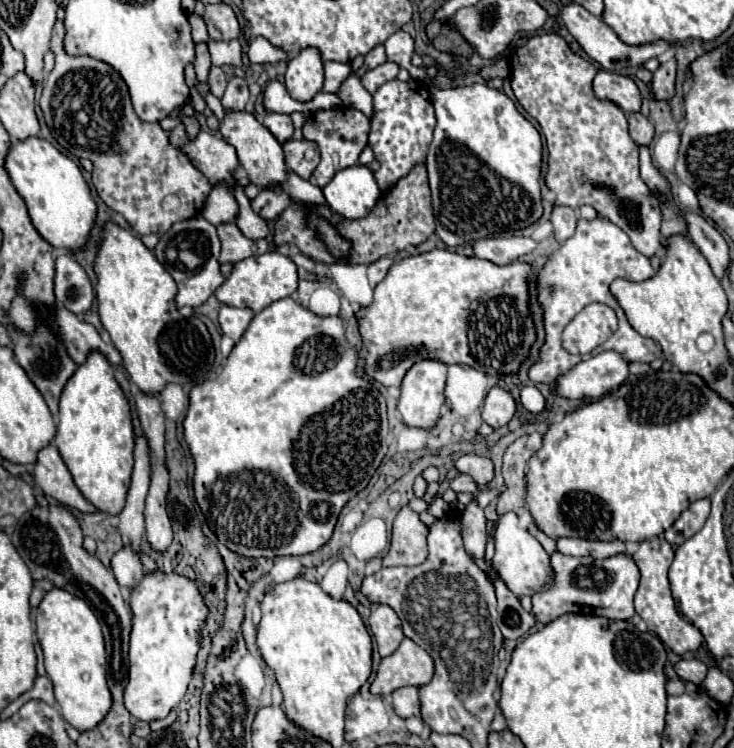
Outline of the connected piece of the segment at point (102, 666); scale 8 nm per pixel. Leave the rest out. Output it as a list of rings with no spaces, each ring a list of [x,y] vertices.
[[[51,589],[37,607],[35,623],[45,655],[45,669],[55,687],[55,699],[63,719],[79,731],[95,729],[111,709],[105,645],[97,617],[83,599],[63,589]]]

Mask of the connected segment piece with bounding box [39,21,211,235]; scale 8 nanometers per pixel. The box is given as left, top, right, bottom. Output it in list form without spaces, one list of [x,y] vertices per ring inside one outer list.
[[[57,21],[53,29],[51,49],[55,53],[55,69],[47,75],[43,85],[43,95],[39,105],[43,109],[47,127],[61,147],[65,147],[75,157],[89,157],[93,161],[93,185],[97,187],[99,197],[117,213],[121,213],[127,223],[141,235],[147,233],[165,233],[173,223],[191,219],[201,213],[205,197],[211,191],[207,177],[197,171],[185,153],[175,149],[169,143],[169,133],[161,129],[159,123],[139,121],[127,93],[127,85],[121,75],[103,61],[81,55],[71,57],[63,51],[63,23]]]

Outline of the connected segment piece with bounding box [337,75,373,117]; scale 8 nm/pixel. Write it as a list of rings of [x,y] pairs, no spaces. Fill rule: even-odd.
[[[351,75],[349,79],[345,79],[345,83],[341,85],[339,93],[337,93],[345,105],[351,105],[359,111],[363,111],[367,117],[371,117],[373,111],[373,103],[371,103],[371,93],[361,85],[361,81]]]

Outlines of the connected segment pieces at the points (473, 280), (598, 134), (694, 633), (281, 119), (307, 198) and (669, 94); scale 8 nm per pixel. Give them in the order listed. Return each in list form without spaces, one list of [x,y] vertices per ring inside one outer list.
[[[433,249],[423,255],[401,259],[375,287],[375,299],[359,311],[359,331],[369,351],[365,371],[385,387],[399,387],[411,365],[433,359],[445,365],[469,365],[491,377],[517,375],[529,349],[537,341],[533,313],[529,307],[529,263],[495,265],[493,261],[459,255],[447,249]]]
[[[543,33],[517,47],[511,59],[511,89],[521,107],[541,125],[549,159],[545,185],[557,195],[559,205],[591,205],[599,217],[623,229],[633,247],[647,257],[661,247],[661,213],[647,197],[649,187],[639,175],[639,147],[629,137],[625,113],[595,99],[593,77],[597,67],[573,53],[559,33]]]
[[[661,537],[639,543],[639,551],[633,555],[633,559],[641,571],[641,583],[639,583],[639,589],[635,593],[635,611],[647,623],[649,631],[653,631],[675,655],[685,655],[685,653],[697,651],[701,647],[703,635],[697,627],[683,621],[675,609],[675,601],[671,597],[671,585],[667,579],[667,571],[671,567],[673,555],[675,555],[673,547]]]
[[[267,113],[263,119],[263,125],[275,135],[275,139],[279,143],[285,143],[293,137],[293,123],[289,115],[281,115],[281,113]]]
[[[289,171],[287,183],[285,183],[283,189],[285,191],[287,189],[287,193],[294,201],[329,206],[321,188],[300,178],[293,171]]]
[[[675,59],[661,63],[661,67],[653,73],[653,81],[651,81],[651,91],[653,91],[655,99],[661,99],[661,101],[673,99],[673,95],[675,95],[675,75],[677,75]]]

